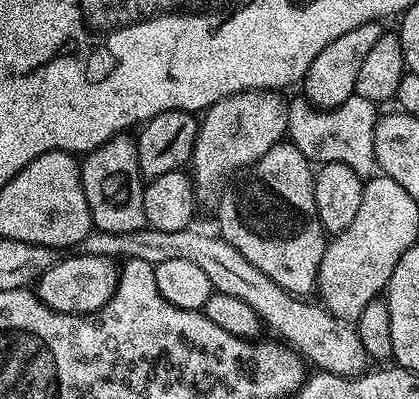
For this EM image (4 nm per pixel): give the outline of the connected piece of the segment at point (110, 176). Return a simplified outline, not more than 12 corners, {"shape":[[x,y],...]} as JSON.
{"shape":[[131,136],[87,154],[80,178],[96,229],[148,225]]}

